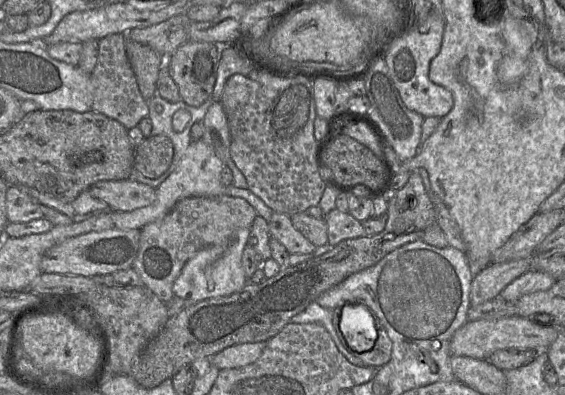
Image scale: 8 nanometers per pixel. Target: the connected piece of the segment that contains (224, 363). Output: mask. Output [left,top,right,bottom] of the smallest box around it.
[210,341,267,370]

